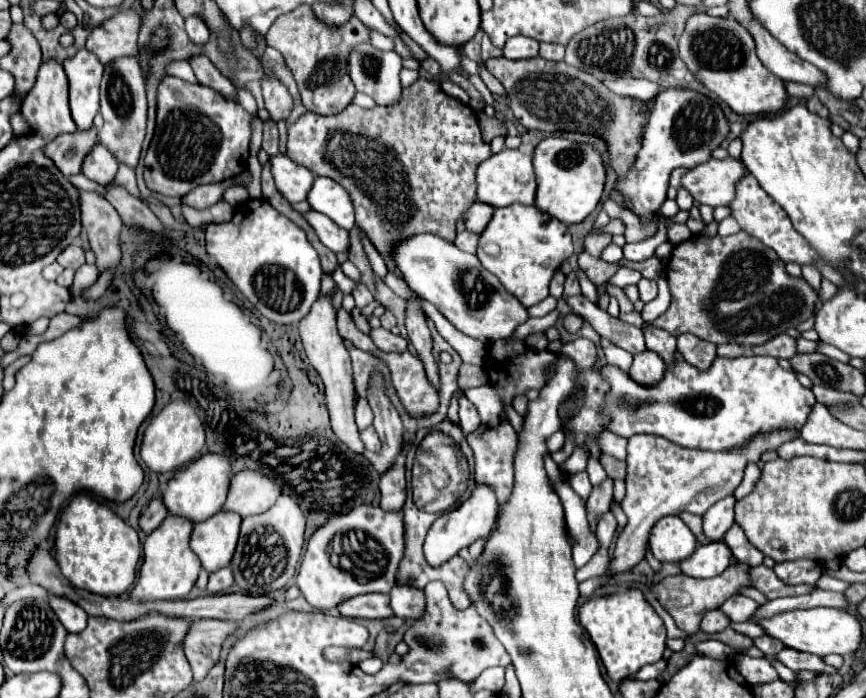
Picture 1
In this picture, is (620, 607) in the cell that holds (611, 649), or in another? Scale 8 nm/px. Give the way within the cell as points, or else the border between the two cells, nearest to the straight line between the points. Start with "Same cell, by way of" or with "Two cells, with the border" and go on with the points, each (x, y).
Same cell, by way of (615, 647), (626, 625)

